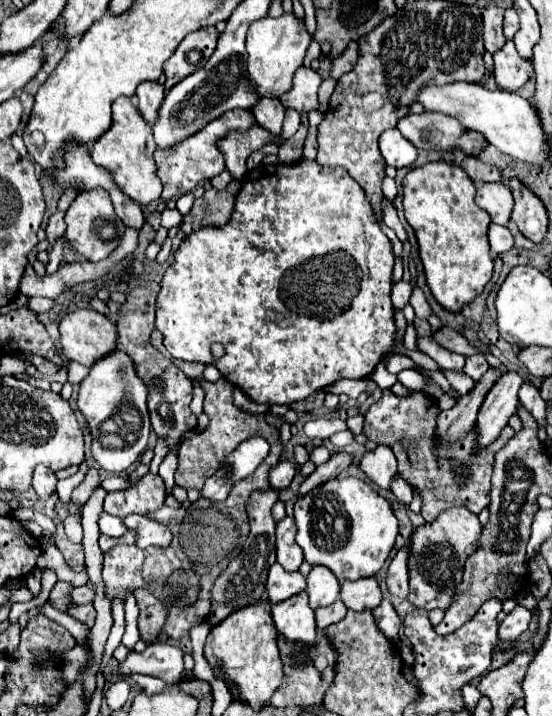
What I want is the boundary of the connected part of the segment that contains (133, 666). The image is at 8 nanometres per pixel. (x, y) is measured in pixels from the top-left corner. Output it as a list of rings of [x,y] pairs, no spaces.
[[[167,642],[149,644],[143,652],[131,652],[119,662],[119,678],[129,678],[133,674],[147,674],[161,678],[165,684],[177,684],[183,674],[183,652]]]

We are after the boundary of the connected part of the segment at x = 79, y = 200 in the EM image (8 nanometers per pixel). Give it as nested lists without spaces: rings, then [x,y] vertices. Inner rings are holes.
[[[93,188],[77,194],[77,198],[71,202],[65,214],[65,222],[67,222],[67,232],[65,232],[67,242],[79,254],[83,254],[87,260],[93,260],[93,262],[107,258],[119,246],[125,232],[125,224],[121,224],[119,216],[111,206],[111,198],[103,188]]]

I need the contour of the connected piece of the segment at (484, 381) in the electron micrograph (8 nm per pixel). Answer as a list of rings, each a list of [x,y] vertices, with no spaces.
[[[491,366],[485,372],[485,376],[477,382],[477,388],[473,388],[473,392],[461,396],[451,410],[445,410],[439,414],[437,434],[443,440],[455,442],[455,440],[463,438],[473,428],[473,424],[477,420],[477,412],[483,404],[483,398],[491,390],[491,386],[497,382],[497,378],[501,378],[501,370]]]

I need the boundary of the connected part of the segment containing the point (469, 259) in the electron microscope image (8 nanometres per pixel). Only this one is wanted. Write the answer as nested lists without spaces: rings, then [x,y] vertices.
[[[431,162],[423,168],[411,168],[403,180],[405,218],[417,236],[427,286],[431,288],[433,298],[449,312],[461,312],[463,306],[473,302],[491,280],[493,258],[489,254],[489,242],[495,256],[513,248],[509,228],[491,224],[489,214],[483,212],[473,198],[475,186],[469,176],[447,162]]]

